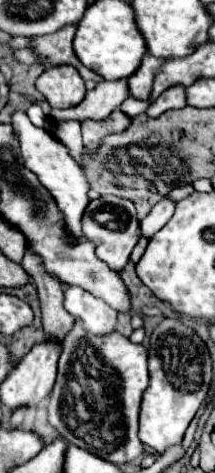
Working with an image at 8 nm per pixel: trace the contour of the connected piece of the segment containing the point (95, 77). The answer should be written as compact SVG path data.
M69 24L63 26L61 30L49 34L49 36L37 36L33 38L33 52L39 52L41 56L47 58L49 66L61 66L61 64L71 64L79 70L83 80L93 80L93 82L101 82L103 78L99 74L95 74L93 70L85 68L79 58L73 52L73 38L77 32L77 24Z

